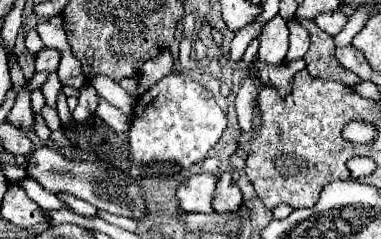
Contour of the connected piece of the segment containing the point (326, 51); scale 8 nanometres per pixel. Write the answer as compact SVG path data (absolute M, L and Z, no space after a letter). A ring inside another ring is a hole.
M297 18L301 22L301 26L309 32L311 36L311 46L305 54L305 62L307 62L307 72L313 78L323 78L323 80L335 80L341 82L345 86L353 86L359 84L359 76L355 76L353 72L347 72L347 68L343 68L335 56L335 44L333 38L329 34L325 34L323 30L319 30L319 26L313 20L305 20L305 18Z

